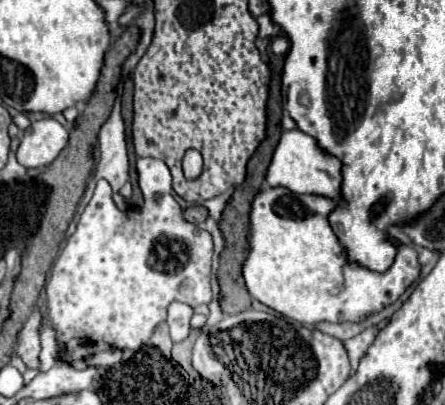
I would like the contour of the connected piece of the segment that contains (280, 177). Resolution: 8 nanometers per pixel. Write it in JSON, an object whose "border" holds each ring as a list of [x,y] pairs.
{"border":[[[299,129],[283,131],[271,165],[267,169],[265,181],[271,187],[285,187],[293,193],[313,193],[313,195],[323,195],[331,199],[339,199],[339,187],[341,187],[341,163],[335,157],[329,157],[325,151],[317,149],[317,143],[313,137]]]}

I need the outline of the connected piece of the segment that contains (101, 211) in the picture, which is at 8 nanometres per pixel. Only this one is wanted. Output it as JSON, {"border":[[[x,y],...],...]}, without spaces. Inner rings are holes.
{"border":[[[151,157],[138,158],[136,161],[136,168],[138,173],[138,183],[145,197],[145,205],[143,207],[127,210],[126,213],[119,211],[111,199],[111,189],[103,189],[103,181],[97,181],[97,189],[101,189],[101,195],[95,193],[93,199],[89,201],[89,205],[85,207],[85,211],[81,213],[81,219],[77,223],[77,229],[75,233],[69,237],[67,245],[61,249],[55,265],[53,265],[53,271],[51,271],[51,279],[49,279],[49,285],[47,285],[47,313],[59,333],[57,337],[57,343],[61,345],[61,355],[65,361],[71,361],[71,359],[85,359],[87,355],[93,353],[93,345],[101,345],[101,347],[115,347],[115,349],[137,349],[141,347],[153,333],[153,329],[167,317],[167,307],[171,301],[181,301],[181,303],[187,303],[191,307],[195,305],[201,305],[201,303],[209,303],[211,299],[211,285],[209,285],[209,273],[211,273],[211,255],[213,255],[213,241],[211,241],[211,235],[203,229],[199,229],[197,225],[193,223],[187,223],[183,221],[183,209],[177,205],[177,201],[171,197],[171,173],[169,173],[169,167],[161,161],[161,159],[153,159]],[[155,245],[161,245],[161,259],[155,251]],[[71,331],[75,331],[77,337],[85,339],[85,341],[77,341],[75,345],[69,345],[65,347],[65,341],[63,337],[65,335],[71,335]]]}

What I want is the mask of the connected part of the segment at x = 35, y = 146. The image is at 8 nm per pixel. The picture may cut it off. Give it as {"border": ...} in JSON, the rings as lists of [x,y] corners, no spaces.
{"border":[[[53,117],[33,121],[21,137],[17,161],[23,167],[45,167],[67,145],[67,129]]]}

